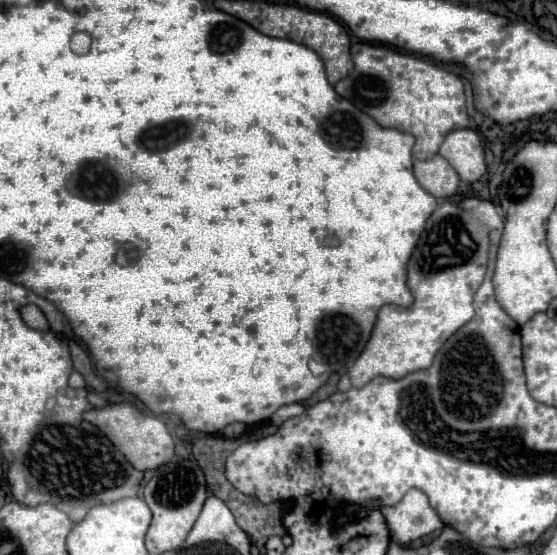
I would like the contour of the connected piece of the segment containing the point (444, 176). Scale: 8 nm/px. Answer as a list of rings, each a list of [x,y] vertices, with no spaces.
[[[436,154],[434,158],[424,160],[424,162],[416,160],[414,176],[416,176],[418,184],[436,198],[454,196],[460,186],[458,172],[440,154]]]

